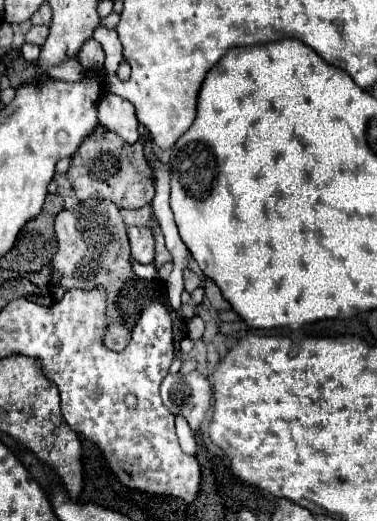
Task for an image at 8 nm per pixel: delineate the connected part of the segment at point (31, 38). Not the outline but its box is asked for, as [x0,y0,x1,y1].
[26,25,48,45]

